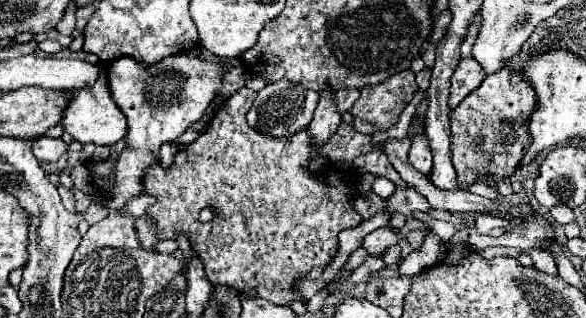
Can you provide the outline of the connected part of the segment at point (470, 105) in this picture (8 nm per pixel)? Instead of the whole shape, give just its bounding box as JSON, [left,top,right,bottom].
[451,68,537,190]

